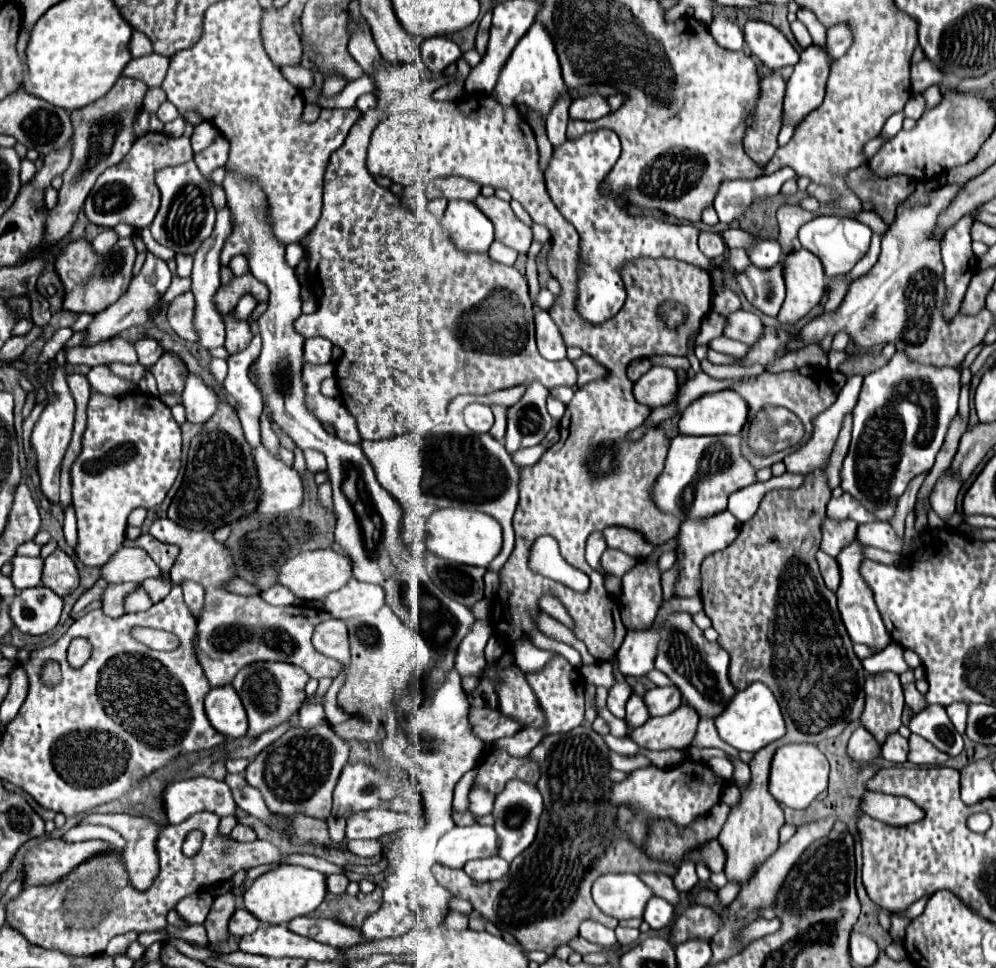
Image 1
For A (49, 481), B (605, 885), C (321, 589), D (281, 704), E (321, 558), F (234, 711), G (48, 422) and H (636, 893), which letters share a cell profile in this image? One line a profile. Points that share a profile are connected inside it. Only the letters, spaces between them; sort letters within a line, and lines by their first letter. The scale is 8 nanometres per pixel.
A G
B H
C E
D
F

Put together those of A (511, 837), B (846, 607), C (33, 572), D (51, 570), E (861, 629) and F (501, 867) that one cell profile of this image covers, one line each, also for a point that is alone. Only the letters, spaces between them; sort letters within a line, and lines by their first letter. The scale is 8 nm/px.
A
B E
C
D
F

